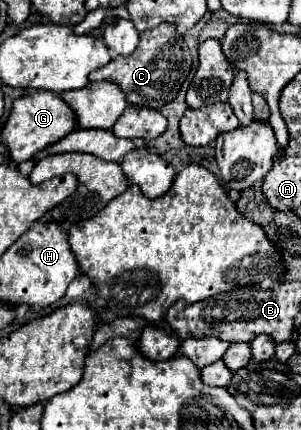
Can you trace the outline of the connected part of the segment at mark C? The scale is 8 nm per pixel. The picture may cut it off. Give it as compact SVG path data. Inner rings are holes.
M168 24L146 30L140 34L140 46L128 56L114 56L106 66L94 70L90 80L112 80L118 82L126 92L126 100L138 106L150 106L160 110L164 104L172 102L192 70L192 54L184 38L172 30Z

